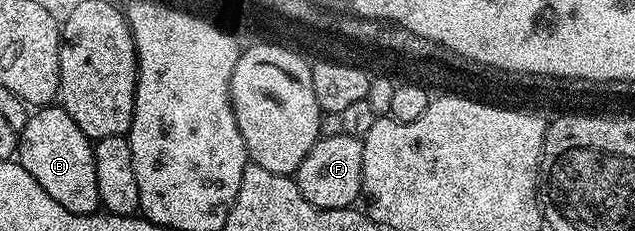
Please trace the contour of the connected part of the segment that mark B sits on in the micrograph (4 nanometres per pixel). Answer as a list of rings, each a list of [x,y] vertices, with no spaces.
[[[50,104],[40,106],[32,113],[31,118],[25,124],[25,128],[18,131],[17,134],[17,161],[20,166],[25,168],[25,172],[29,172],[29,176],[33,176],[33,180],[37,180],[37,184],[41,184],[41,188],[45,188],[45,192],[49,192],[49,196],[53,196],[53,200],[57,200],[57,204],[61,204],[61,208],[65,208],[74,214],[94,214],[100,209],[99,192],[97,190],[97,164],[95,163],[95,147],[92,139],[85,136],[85,132],[81,132],[81,128],[77,128],[77,124],[73,120],[73,116],[69,116],[69,112],[64,110],[62,105]]]

